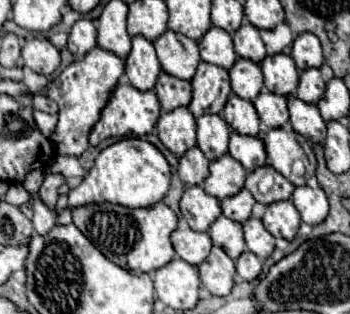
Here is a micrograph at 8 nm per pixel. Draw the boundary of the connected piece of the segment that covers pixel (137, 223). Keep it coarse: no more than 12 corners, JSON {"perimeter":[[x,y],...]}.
{"perimeter":[[158,202],[74,208],[74,226],[124,270],[174,256],[178,216]]}

